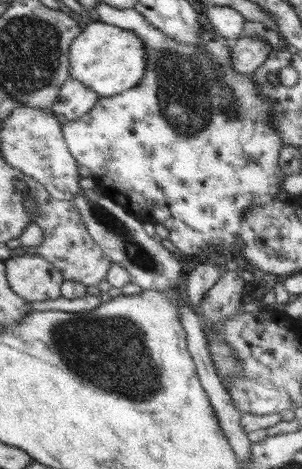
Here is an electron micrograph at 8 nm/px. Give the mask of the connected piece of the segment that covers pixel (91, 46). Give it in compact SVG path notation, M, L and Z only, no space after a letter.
M96 20L83 30L70 47L71 77L89 86L100 98L116 96L140 84L147 74L147 54L138 34Z

